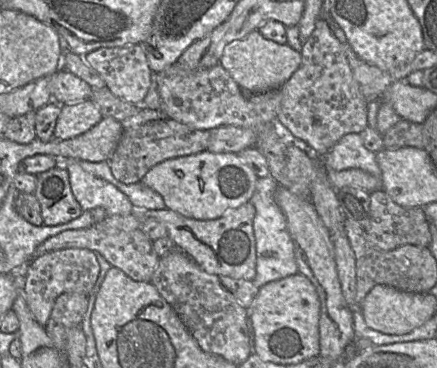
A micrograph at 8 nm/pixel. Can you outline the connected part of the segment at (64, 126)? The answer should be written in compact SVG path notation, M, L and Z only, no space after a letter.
M91 100L61 105L54 129L54 138L66 140L78 136L102 118L100 110Z

